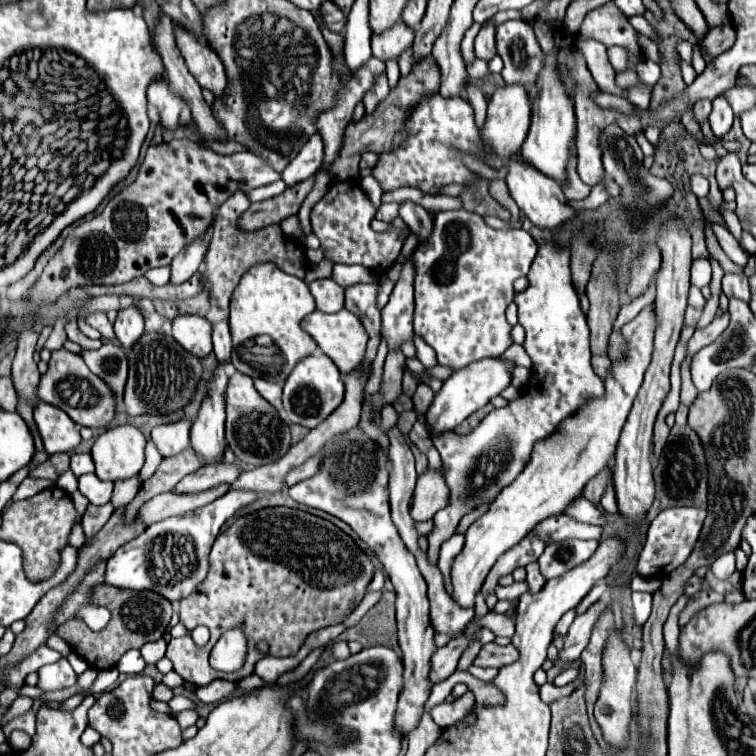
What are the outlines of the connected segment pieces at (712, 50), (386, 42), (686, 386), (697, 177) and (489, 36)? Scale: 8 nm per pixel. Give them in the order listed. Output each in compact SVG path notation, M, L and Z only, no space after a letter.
M731 24L719 26L719 28L711 28L709 34L703 38L703 50L715 58L719 54L723 54L725 50L729 50L735 42L735 28Z
M397 22L391 30L379 34L379 36L371 36L371 48L373 48L373 56L389 62L389 60L399 60L399 56L413 46L413 36L415 32L405 26L403 22Z
M685 358L683 364L681 364L681 380L683 380L683 384L681 384L681 402L687 404L687 406L697 396L697 390L695 390L695 386L691 382L691 376L689 376L689 362L691 362L691 358Z
M693 174L691 176L691 192L697 198L705 198L709 194L709 182L707 182L707 178L701 176L701 174Z
M487 22L481 26L481 32L475 38L475 54L477 58L489 62L493 56L497 56L497 46L495 46L495 28Z

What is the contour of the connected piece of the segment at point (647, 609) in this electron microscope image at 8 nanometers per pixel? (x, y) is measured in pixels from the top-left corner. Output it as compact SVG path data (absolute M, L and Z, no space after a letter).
M633 592L633 608L637 624L643 624L647 620L647 614L651 614L651 600L653 596L647 592Z

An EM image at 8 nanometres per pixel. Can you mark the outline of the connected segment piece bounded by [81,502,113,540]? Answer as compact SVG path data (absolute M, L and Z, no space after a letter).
M109 502L109 504L103 504L103 506L93 506L93 504L89 504L89 508L85 510L85 514L83 514L83 518L81 518L81 526L83 526L83 530L85 530L87 540L89 540L91 536L95 536L95 534L103 528L103 524L111 518L111 514L113 514L111 502Z

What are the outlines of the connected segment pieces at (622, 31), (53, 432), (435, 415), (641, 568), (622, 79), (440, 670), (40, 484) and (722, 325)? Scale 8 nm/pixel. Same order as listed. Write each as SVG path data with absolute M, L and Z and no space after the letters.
M607 2L605 6L591 10L583 20L579 36L595 38L603 42L607 48L623 46L633 54L639 52L635 28L627 22L627 18L621 14L621 10L617 10L613 2Z
M37 402L35 422L43 438L45 450L49 454L71 452L81 442L79 426L57 406L51 406L47 402Z
M483 358L483 360L477 360L477 362L469 364L469 366L465 366L465 368L455 370L443 382L443 388L435 396L433 404L429 406L429 410L425 414L427 426L437 434L455 430L469 414L483 408L493 396L497 396L503 388L509 386L511 370L513 370L513 364L509 364L509 362L501 360L501 358Z
M669 508L669 510L663 510L649 526L645 546L639 554L637 572L643 574L643 576L665 578L677 566L681 566L689 558L689 554L691 554L691 550L693 550L693 546L699 538L701 526L705 522L705 514L707 514L707 510L697 510L697 508Z
M633 71L617 73L616 84L621 88L630 88L639 85L639 78Z
M461 636L457 640L451 640L447 646L435 650L431 658L431 672L429 672L431 686L447 680L457 670L457 662L465 648L467 648L467 638Z
M25 478L25 480L19 484L17 492L13 494L13 500L25 500L25 498L31 498L31 496L35 496L37 492L41 492L41 490L53 486L53 484L55 484L53 480L35 480L35 478Z
M721 314L709 326L705 326L701 330L695 330L695 334L687 342L687 356L695 356L701 348L705 348L707 344L713 344L723 334L727 324L729 324L729 316Z

